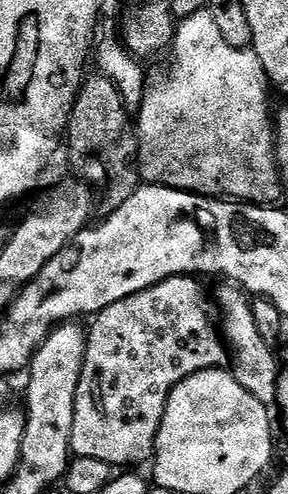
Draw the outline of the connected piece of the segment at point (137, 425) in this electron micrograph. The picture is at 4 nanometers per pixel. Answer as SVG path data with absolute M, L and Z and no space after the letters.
M191 275L170 277L94 314L92 321L95 322L87 329L87 350L73 411L71 451L75 457L101 459L101 463L109 463L112 467L139 467L135 465L150 457L152 460L171 389L197 371L217 369L228 364L227 346L221 336L212 302L211 305L207 302L206 291L195 281L198 280Z

